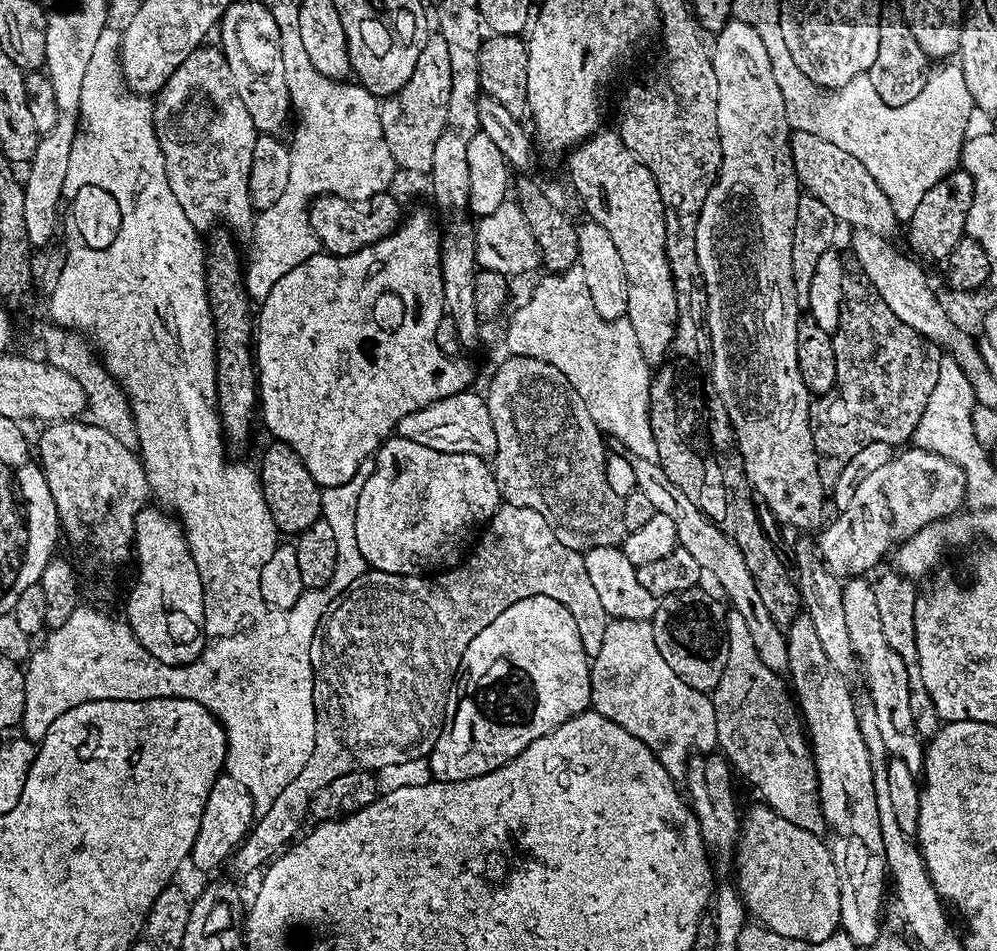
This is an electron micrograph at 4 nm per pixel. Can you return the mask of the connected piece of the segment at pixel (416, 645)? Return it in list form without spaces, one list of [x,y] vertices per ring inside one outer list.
[[[504,504],[497,508],[483,532],[484,537],[475,541],[463,563],[429,575],[427,579],[365,571],[365,584],[354,585],[333,606],[332,613],[323,617],[310,642],[312,697],[316,711],[312,753],[306,766],[302,766],[300,773],[285,786],[282,794],[274,798],[269,808],[263,809],[262,815],[245,836],[244,843],[236,849],[234,861],[238,871],[267,865],[285,845],[297,839],[296,831],[300,823],[309,819],[308,807],[312,796],[318,794],[326,782],[334,782],[334,778],[342,778],[342,774],[372,772],[394,762],[428,757],[444,724],[450,704],[450,689],[470,642],[478,638],[480,631],[490,626],[502,610],[514,606],[514,602],[531,596],[549,596],[562,602],[566,610],[574,614],[578,634],[582,638],[582,650],[586,650],[589,658],[602,650],[610,617],[590,583],[590,574],[586,574],[583,555],[562,546],[554,530],[550,530],[546,521],[540,519],[538,510]]]

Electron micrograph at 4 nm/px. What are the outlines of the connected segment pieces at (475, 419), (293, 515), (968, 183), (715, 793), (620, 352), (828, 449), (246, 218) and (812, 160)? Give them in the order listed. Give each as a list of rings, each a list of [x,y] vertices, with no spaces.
[[[476,390],[459,392],[430,406],[414,410],[414,414],[406,414],[406,418],[396,424],[395,435],[410,442],[418,442],[418,446],[430,446],[430,450],[469,452],[485,458],[495,457],[496,454],[496,435],[488,402]]]
[[[274,440],[264,452],[258,463],[260,489],[266,498],[266,506],[274,518],[277,529],[281,533],[292,532],[299,534],[314,526],[320,514],[320,485],[314,482],[310,470],[306,470],[304,462],[297,456],[297,452],[285,443]]]
[[[963,170],[953,171],[934,186],[930,186],[930,190],[926,190],[922,202],[918,202],[918,210],[914,210],[912,217],[906,221],[908,244],[921,256],[919,257],[921,261],[947,261],[954,246],[958,246],[958,242],[965,239],[964,227],[973,198],[974,182],[970,174]]]
[[[700,754],[689,763],[686,774],[686,796],[690,807],[696,813],[696,820],[700,823],[700,836],[704,839],[705,849],[713,857],[714,868],[717,873],[729,871],[730,861],[738,847],[738,835],[742,827],[741,817],[736,816],[736,796],[732,793],[733,769],[720,754]]]
[[[579,267],[560,275],[544,274],[541,277],[540,285],[533,290],[532,297],[508,320],[508,333],[504,340],[508,343],[509,353],[512,356],[532,356],[535,360],[553,364],[568,379],[578,398],[586,402],[596,423],[625,448],[621,448],[625,453],[643,460],[656,460],[658,446],[654,442],[648,413],[654,376],[649,364],[642,358],[642,350],[638,350],[634,326],[630,326],[626,318],[604,320],[600,317],[598,310],[594,310],[594,302],[590,302],[588,287],[584,284]]]
[[[859,270],[845,271],[842,278],[840,321],[832,333],[836,359],[836,384],[825,396],[815,397],[808,406],[808,425],[816,451],[818,478],[825,490],[830,490],[843,476],[850,462],[871,440],[887,440],[893,446],[904,446],[913,439],[919,420],[926,410],[934,386],[941,383],[941,345],[927,340],[918,330],[910,330],[874,290],[874,282]]]
[[[208,47],[196,48],[194,54],[190,54],[190,58],[186,58],[186,62],[182,62],[178,70],[170,74],[152,105],[152,125],[166,162],[170,190],[174,190],[178,206],[182,206],[182,214],[190,218],[190,226],[194,226],[200,234],[211,233],[217,226],[237,230],[247,229],[251,225],[254,209],[250,202],[248,179],[250,158],[254,154],[254,142],[258,135],[246,106],[242,106],[242,98],[238,98],[238,90],[234,90],[228,59],[219,47]]]
[[[793,131],[788,141],[792,151],[792,165],[796,177],[800,179],[801,189],[809,196],[816,196],[818,202],[830,206],[830,214],[841,225],[853,224],[853,229],[861,232],[873,232],[885,238],[895,237],[898,221],[894,208],[886,194],[882,194],[882,186],[870,178],[870,172],[854,154],[846,154],[834,142],[826,142],[826,138],[818,138],[818,134]]]

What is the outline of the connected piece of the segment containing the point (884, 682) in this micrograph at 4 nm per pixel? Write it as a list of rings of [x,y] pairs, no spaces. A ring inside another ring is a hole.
[[[852,578],[843,585],[844,606],[846,614],[846,625],[850,632],[850,642],[853,643],[853,650],[856,653],[859,663],[862,665],[862,674],[868,679],[867,699],[874,706],[874,715],[878,717],[878,730],[882,733],[882,742],[886,742],[886,750],[895,759],[906,762],[913,773],[919,773],[924,766],[925,745],[916,730],[916,718],[910,710],[910,690],[906,678],[906,666],[890,645],[886,642],[886,634],[882,634],[882,622],[878,622],[878,606],[874,603],[874,587],[867,584],[867,579]]]

